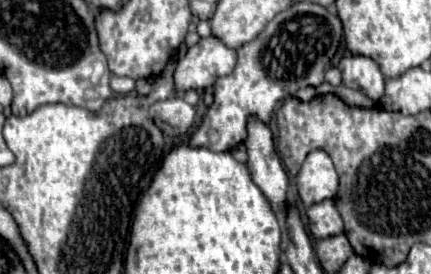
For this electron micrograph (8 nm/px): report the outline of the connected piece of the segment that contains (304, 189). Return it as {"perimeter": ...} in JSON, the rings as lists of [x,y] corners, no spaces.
{"perimeter":[[[312,150],[298,172],[298,194],[304,206],[312,206],[338,192],[338,174],[324,150]]]}

